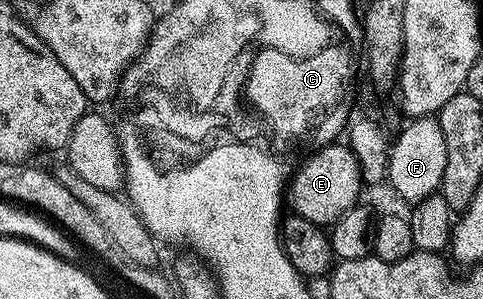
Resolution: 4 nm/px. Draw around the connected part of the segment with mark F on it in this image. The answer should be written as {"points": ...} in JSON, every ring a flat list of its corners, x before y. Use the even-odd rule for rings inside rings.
{"points":[[419,115,408,122,397,139,395,135,389,148,387,182,394,187,401,201,412,205,440,192,443,173,447,169,447,141,443,141,440,118]]}

